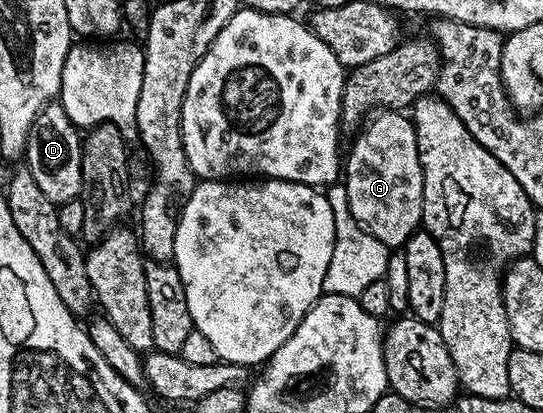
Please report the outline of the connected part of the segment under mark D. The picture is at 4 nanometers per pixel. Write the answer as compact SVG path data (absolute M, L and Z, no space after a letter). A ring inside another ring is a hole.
M57 102L44 106L29 130L25 164L30 168L33 178L37 178L37 186L45 193L45 198L49 198L49 202L58 206L70 200L80 199L83 191L82 157L81 132L73 117L65 114L65 110Z

